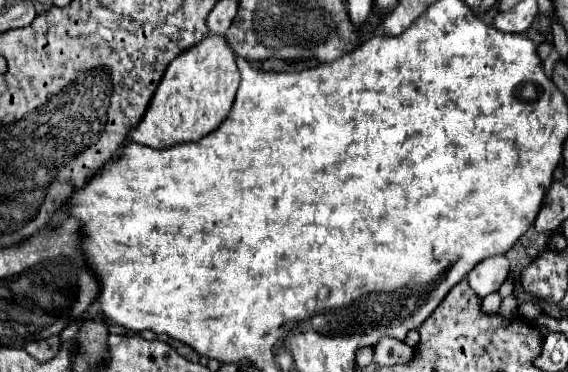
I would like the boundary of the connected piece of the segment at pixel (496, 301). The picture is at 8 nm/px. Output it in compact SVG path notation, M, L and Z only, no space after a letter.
M492 293L492 295L484 297L484 299L482 299L482 313L484 313L484 315L496 315L500 303L502 303L502 299L500 299L498 293Z

